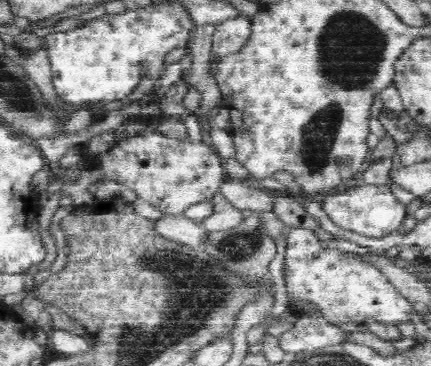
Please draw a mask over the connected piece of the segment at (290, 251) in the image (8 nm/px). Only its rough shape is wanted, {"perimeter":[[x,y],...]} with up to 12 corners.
{"perimeter":[[289,228],[283,276],[295,314],[331,324],[411,322],[413,302],[356,253]]}

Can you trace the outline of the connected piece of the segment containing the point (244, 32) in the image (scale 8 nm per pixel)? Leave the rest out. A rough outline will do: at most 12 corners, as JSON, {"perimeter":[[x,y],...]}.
{"perimeter":[[248,16],[216,24],[211,61],[242,50],[252,30]]}

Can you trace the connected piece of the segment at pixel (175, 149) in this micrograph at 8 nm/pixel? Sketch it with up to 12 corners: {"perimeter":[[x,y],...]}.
{"perimeter":[[147,115],[88,139],[104,181],[202,223],[226,179],[205,140]]}

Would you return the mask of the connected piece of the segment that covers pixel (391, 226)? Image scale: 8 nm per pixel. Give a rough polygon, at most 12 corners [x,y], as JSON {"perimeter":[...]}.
{"perimeter":[[358,182],[319,200],[332,222],[372,238],[398,231],[406,205]]}

